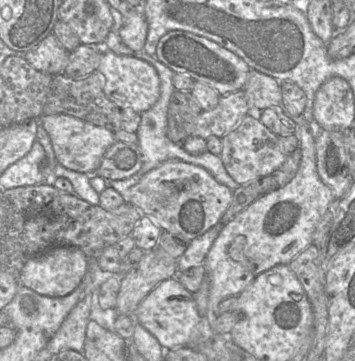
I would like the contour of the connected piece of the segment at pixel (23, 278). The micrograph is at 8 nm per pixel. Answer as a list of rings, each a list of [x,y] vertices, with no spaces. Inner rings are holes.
[[[53,247],[30,258],[25,263],[19,276],[19,282],[40,295],[63,297],[72,293],[80,285],[88,269],[88,259],[78,247]]]

